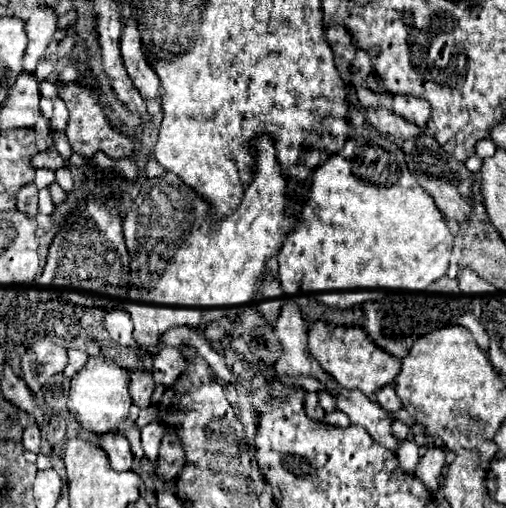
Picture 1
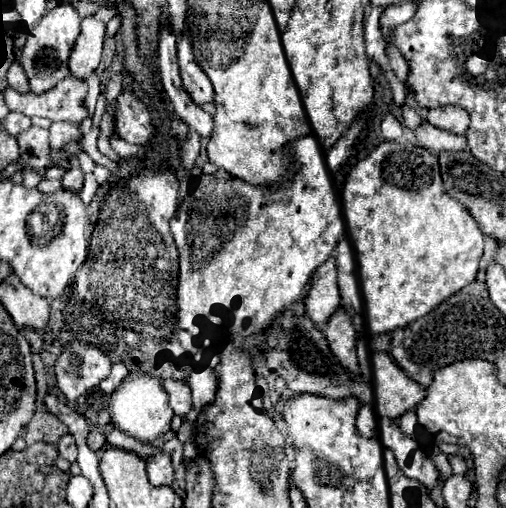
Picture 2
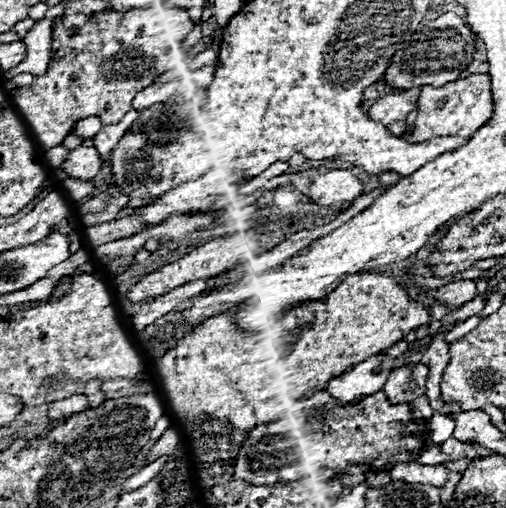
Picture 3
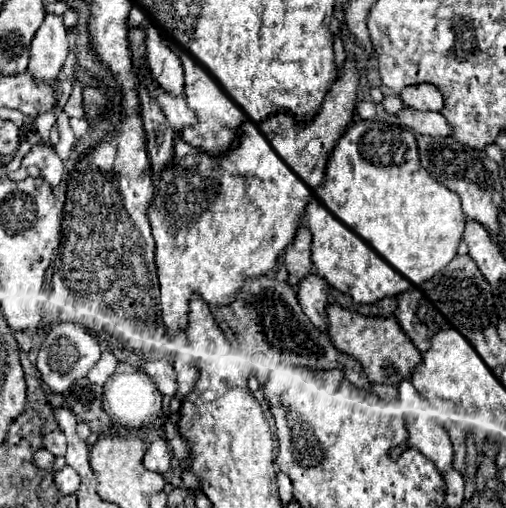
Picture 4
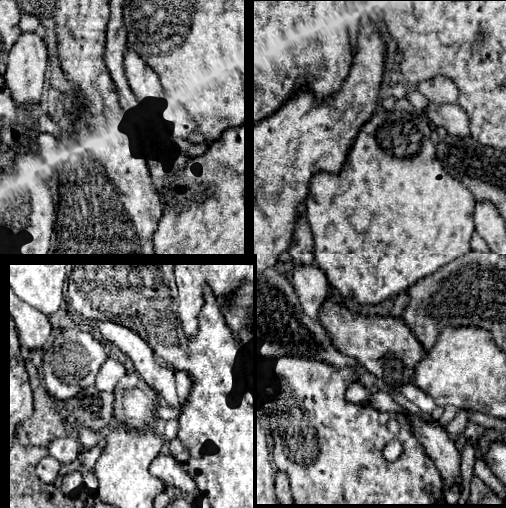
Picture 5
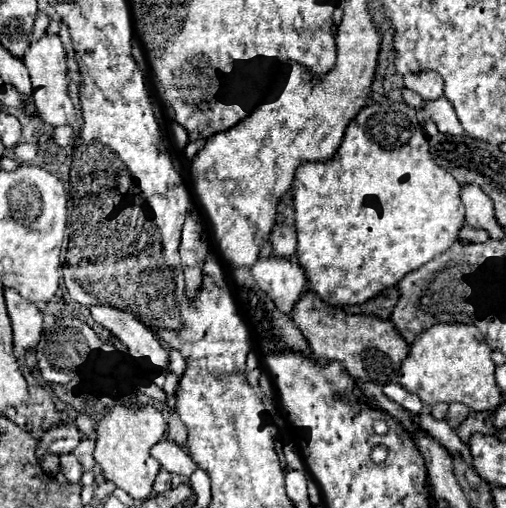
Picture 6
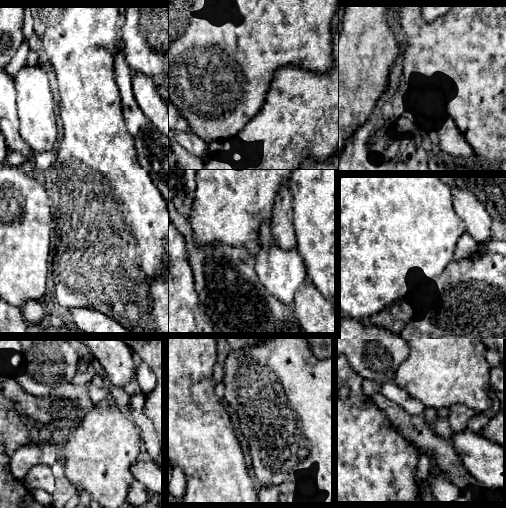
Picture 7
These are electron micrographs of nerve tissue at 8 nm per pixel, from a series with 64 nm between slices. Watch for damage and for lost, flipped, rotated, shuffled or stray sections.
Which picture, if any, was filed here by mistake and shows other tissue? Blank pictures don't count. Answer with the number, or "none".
3

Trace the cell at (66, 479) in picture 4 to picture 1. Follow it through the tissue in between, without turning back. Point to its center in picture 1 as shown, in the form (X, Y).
(49, 486)

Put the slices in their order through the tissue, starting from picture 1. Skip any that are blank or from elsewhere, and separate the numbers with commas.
1, 2, 4, 5, 6, 7

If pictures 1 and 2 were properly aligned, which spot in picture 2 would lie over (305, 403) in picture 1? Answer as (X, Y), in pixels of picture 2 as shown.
(353, 419)

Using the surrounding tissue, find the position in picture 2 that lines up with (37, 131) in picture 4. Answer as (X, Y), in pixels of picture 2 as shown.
(68, 141)

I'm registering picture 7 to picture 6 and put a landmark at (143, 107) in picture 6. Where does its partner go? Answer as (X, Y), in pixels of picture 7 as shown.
(121, 131)

